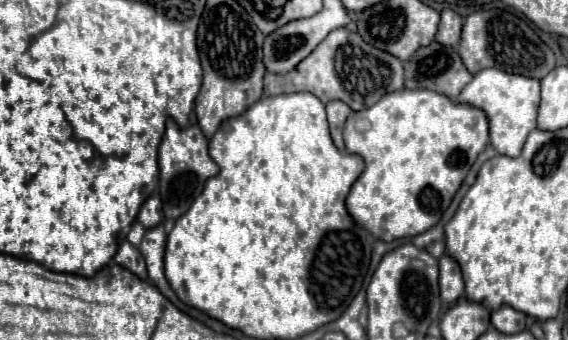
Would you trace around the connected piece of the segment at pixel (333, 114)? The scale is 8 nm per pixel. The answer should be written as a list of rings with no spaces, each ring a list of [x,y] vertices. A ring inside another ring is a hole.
[[[330,101],[326,105],[326,113],[328,113],[328,123],[330,123],[332,139],[334,139],[334,143],[336,143],[338,149],[344,149],[342,129],[344,129],[344,123],[346,123],[348,115],[352,113],[352,109],[344,101]]]

